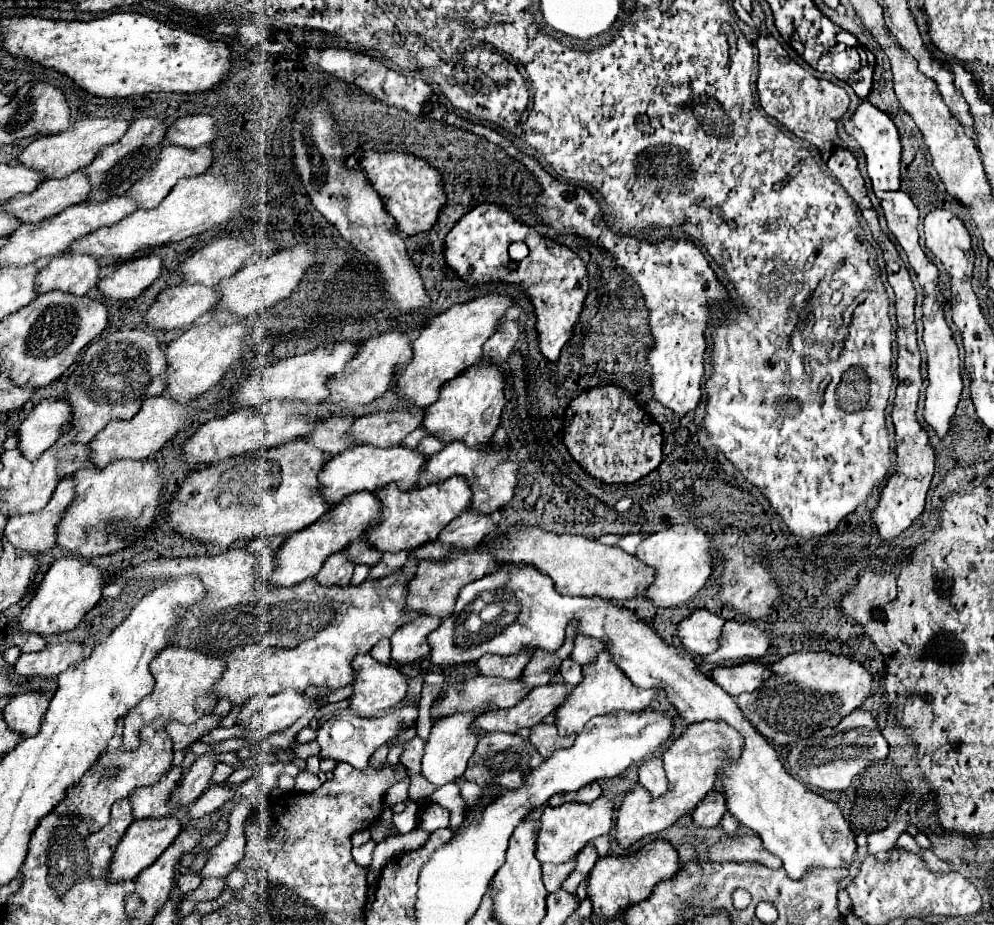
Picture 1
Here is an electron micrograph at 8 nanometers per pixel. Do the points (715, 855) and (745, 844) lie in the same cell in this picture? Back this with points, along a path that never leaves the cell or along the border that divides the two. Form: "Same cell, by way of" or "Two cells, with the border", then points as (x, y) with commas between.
Same cell, by way of (730, 853)

